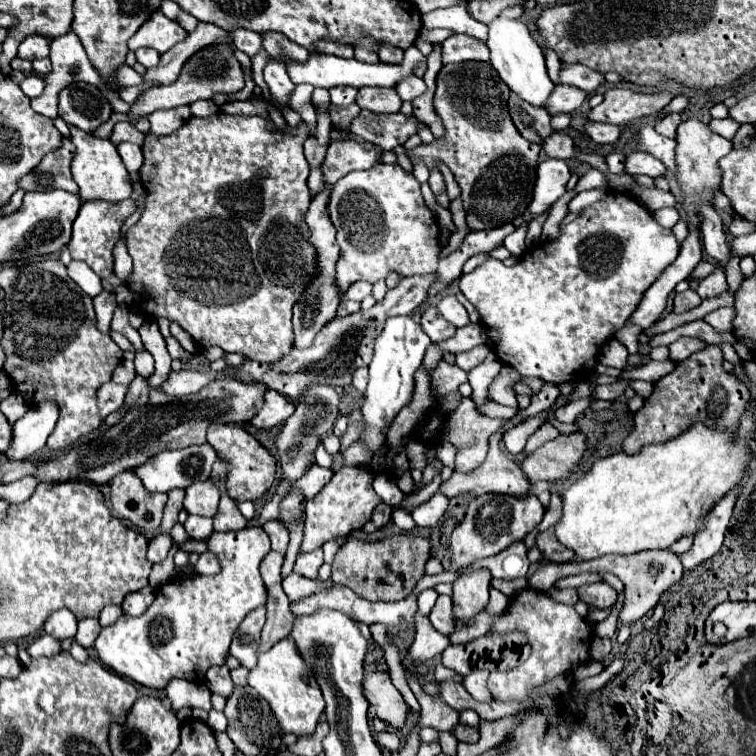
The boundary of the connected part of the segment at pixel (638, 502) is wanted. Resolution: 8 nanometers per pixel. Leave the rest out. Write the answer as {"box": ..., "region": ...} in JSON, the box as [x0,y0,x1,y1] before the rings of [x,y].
{"box":[554,423,752,561],"region":[[[694,423],[684,435],[668,443],[644,447],[636,455],[616,453],[598,459],[562,493],[562,517],[554,525],[554,535],[566,549],[572,549],[584,561],[612,553],[630,555],[646,549],[668,549],[682,535],[696,533],[702,527],[702,517],[720,497],[744,479],[752,459],[752,449],[746,443],[740,443],[738,435],[722,435],[702,423]]]}

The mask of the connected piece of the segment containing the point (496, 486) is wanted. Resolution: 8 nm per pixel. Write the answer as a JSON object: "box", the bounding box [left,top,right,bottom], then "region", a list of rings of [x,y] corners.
{"box":[440,429,530,497],"region":[[[498,429],[489,437],[490,451],[486,461],[474,469],[472,473],[452,473],[452,477],[444,483],[440,483],[440,493],[446,497],[456,497],[460,493],[472,493],[472,495],[482,495],[482,493],[506,493],[506,495],[526,495],[530,489],[530,481],[524,477],[524,473],[520,471],[520,467],[500,449],[500,441],[502,440],[503,431]]]}

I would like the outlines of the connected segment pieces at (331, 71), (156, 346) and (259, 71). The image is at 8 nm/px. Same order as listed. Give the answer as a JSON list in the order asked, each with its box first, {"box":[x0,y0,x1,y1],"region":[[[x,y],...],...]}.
[{"box":[284,47,424,89],"region":[[[408,47],[404,51],[404,61],[398,65],[388,65],[388,63],[360,63],[356,59],[342,59],[336,55],[310,55],[306,63],[292,63],[292,61],[284,61],[288,67],[288,75],[294,83],[310,83],[314,87],[322,87],[322,89],[332,89],[332,87],[366,87],[366,85],[374,85],[374,87],[394,87],[398,81],[412,77],[416,65],[424,59],[424,55],[416,49],[416,47]]]},{"box":[138,317,172,387],"region":[[[148,317],[142,327],[138,329],[140,337],[142,337],[142,343],[144,343],[144,349],[152,353],[154,361],[156,361],[156,371],[146,379],[150,387],[160,387],[162,381],[166,379],[166,375],[170,373],[170,363],[172,363],[172,357],[166,349],[166,341],[158,329],[158,323],[154,317]]]},{"box":[251,48,271,100],"region":[[[262,48],[254,57],[251,58],[253,80],[257,86],[262,89],[262,95],[265,100],[270,100],[271,96],[268,90],[268,86],[264,82],[263,69],[268,62],[269,55],[265,49]]]}]

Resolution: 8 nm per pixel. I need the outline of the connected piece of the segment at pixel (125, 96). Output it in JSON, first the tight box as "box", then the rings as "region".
{"box":[118,83,160,103],"region":[[[142,83],[138,86],[125,87],[124,89],[120,90],[118,94],[123,101],[133,103],[142,91],[150,89],[150,87],[157,87],[159,85],[160,84],[158,83]]]}

